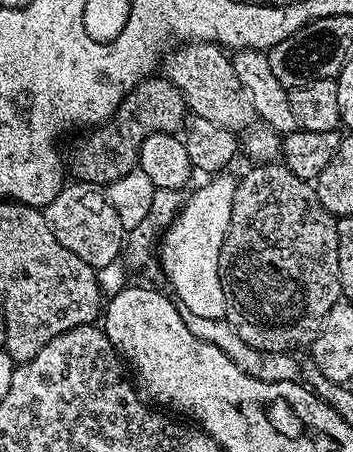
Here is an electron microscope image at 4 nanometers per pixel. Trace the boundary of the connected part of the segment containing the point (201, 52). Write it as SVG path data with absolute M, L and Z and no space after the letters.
M192 40L174 48L164 58L163 73L175 87L179 87L188 112L193 117L202 117L234 131L248 130L258 120L251 99L235 75L230 54L222 51L214 42Z

